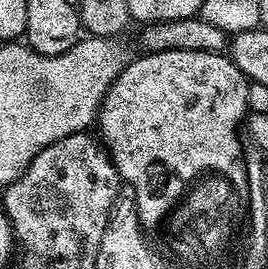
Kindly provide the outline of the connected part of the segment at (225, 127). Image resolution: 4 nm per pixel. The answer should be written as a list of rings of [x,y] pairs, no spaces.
[[[170,50],[143,55],[137,60],[136,57],[129,59],[117,74],[100,102],[98,113],[98,139],[112,157],[112,165],[121,181],[132,186],[143,185],[156,165],[161,164],[177,181],[192,182],[201,174],[219,174],[231,182],[233,189],[243,189],[246,184],[245,157],[240,154],[236,127],[248,112],[248,77],[238,70],[238,66],[234,66],[231,58],[218,52]]]

